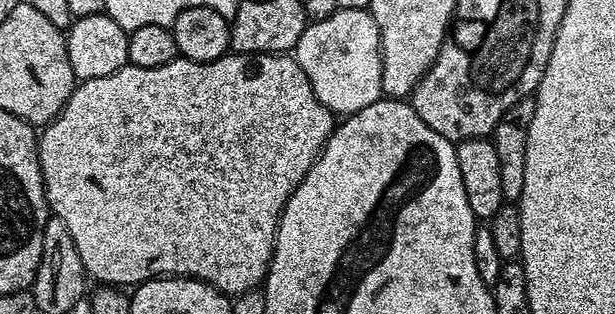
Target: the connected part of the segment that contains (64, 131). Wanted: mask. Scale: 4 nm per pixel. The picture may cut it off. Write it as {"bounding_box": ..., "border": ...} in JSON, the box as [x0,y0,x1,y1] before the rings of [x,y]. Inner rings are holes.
{"bounding_box":[38,51,335,295],"border":[[[230,51],[215,61],[179,59],[164,63],[164,67],[151,69],[128,63],[112,75],[75,84],[61,113],[41,130],[38,137],[38,162],[42,168],[49,212],[64,219],[64,227],[68,227],[72,234],[72,243],[76,243],[76,251],[80,251],[80,259],[93,280],[95,277],[98,283],[106,287],[137,287],[143,281],[153,281],[156,277],[193,277],[195,281],[204,281],[221,293],[241,295],[257,290],[265,282],[282,208],[322,154],[326,140],[335,128],[335,114],[318,102],[310,81],[293,56]]]}

